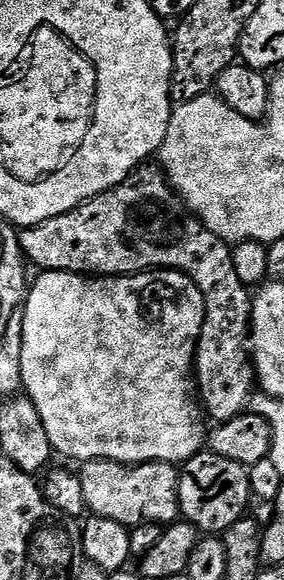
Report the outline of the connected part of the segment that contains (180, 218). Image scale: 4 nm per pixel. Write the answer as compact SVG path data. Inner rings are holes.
M150 162L143 164L141 168L138 168L132 174L128 174L128 178L124 178L124 182L120 182L120 186L116 186L112 190L108 190L104 194L100 194L72 210L68 210L68 214L60 214L56 218L48 218L48 222L40 222L31 228L21 229L22 254L31 265L34 263L38 270L42 272L81 272L83 276L132 276L136 272L148 272L151 270L169 270L184 273L202 292L202 297L206 303L206 320L202 323L202 329L198 335L198 346L194 353L194 371L192 376L196 381L196 396L200 401L201 407L204 409L205 415L209 419L211 416L211 421L231 420L233 416L242 415L244 409L249 405L250 397L256 388L256 373L251 359L248 357L248 337L252 332L250 327L252 292L247 284L240 282L240 278L236 278L236 268L232 266L231 245L216 234L212 234L212 230L206 228L205 224L182 203L181 196L170 187L170 181L167 180L166 174L162 171L161 167L154 165L153 168L152 165L153 163Z

